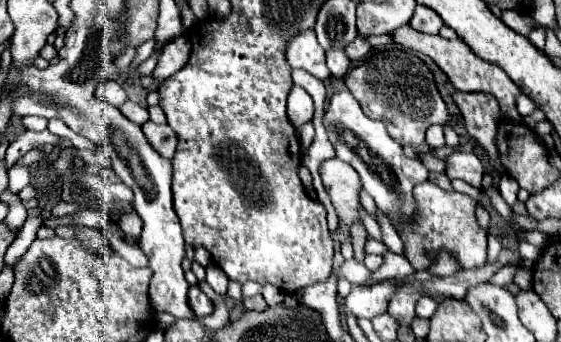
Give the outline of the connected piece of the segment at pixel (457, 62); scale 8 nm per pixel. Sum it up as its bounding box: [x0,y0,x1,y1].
[390,26,520,124]

